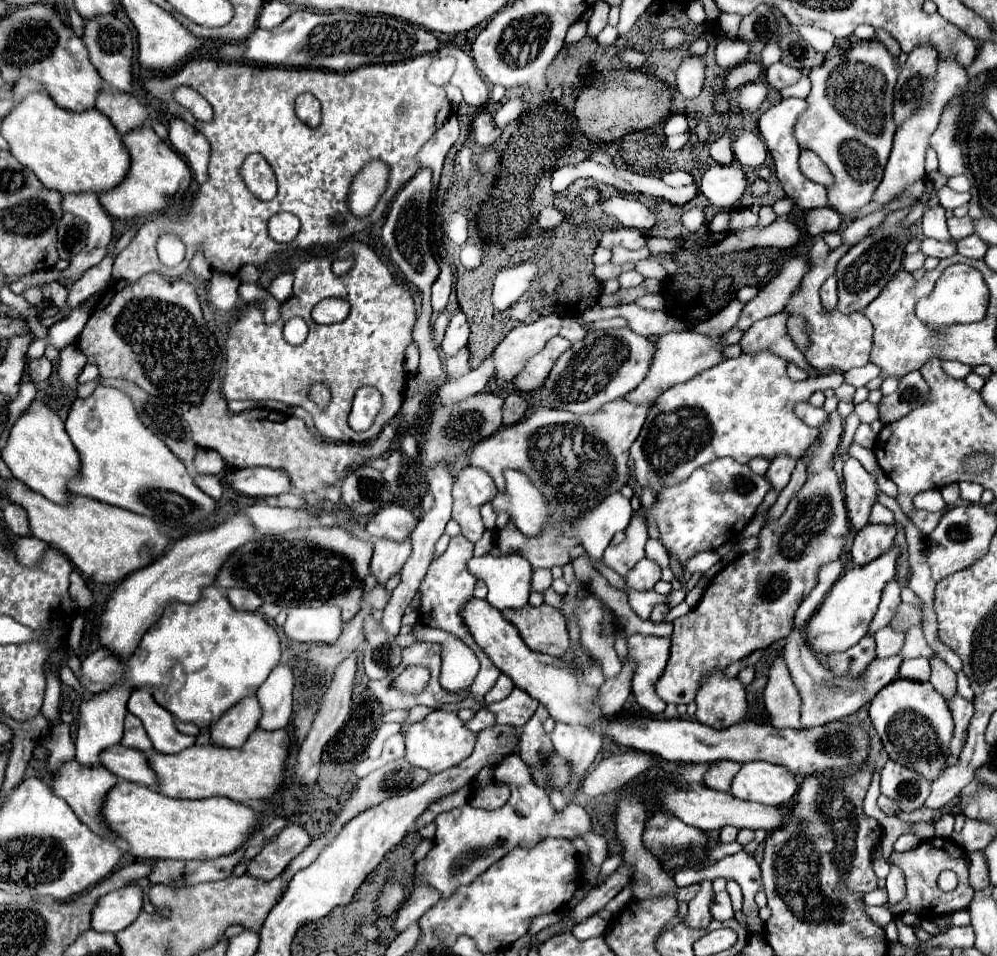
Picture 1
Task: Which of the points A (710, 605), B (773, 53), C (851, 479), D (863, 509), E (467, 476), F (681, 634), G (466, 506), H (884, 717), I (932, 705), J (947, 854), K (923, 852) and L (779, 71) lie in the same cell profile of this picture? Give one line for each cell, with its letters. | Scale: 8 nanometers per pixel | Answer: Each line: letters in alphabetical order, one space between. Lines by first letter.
A F
B
C D
E G
H I
J K
L

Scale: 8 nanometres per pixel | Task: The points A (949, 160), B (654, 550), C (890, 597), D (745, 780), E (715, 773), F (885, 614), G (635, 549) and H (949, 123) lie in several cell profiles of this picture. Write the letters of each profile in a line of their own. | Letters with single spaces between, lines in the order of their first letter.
A H
B
C F
D
E
G

